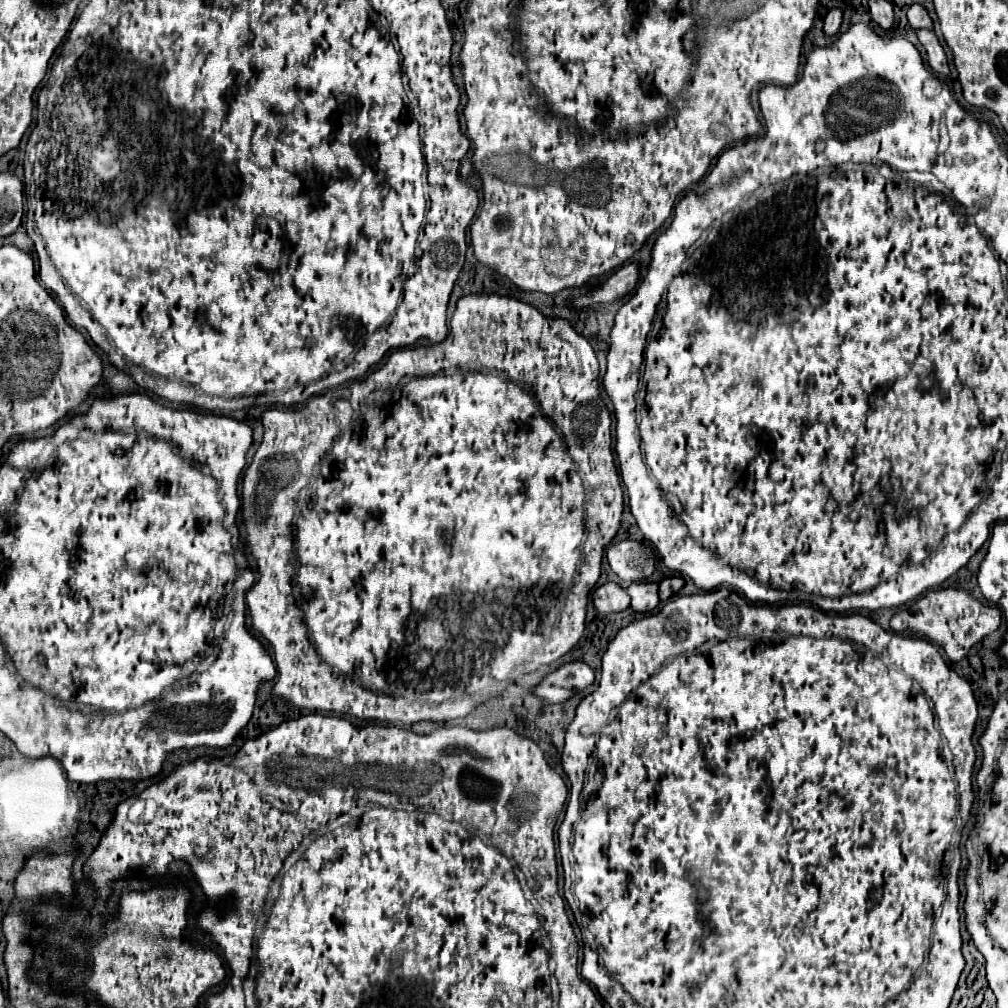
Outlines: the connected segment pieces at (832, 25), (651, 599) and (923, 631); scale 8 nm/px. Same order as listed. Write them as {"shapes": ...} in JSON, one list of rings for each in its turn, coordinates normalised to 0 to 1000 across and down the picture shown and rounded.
{"shapes":[[[[824,9],[824,11],[818,15],[818,27],[816,27],[816,31],[818,31],[820,35],[830,35],[830,31],[832,31],[832,27],[834,27],[834,17],[836,17],[834,9]]],[[[628,578],[622,582],[622,588],[626,592],[624,602],[630,606],[642,608],[654,600],[654,590],[652,590],[650,578]]],[[[938,582],[938,584],[928,584],[920,586],[918,592],[910,594],[908,598],[902,598],[894,602],[886,612],[884,612],[884,624],[888,628],[904,626],[910,630],[920,632],[922,636],[930,638],[936,642],[938,650],[947,658],[953,656],[959,646],[969,640],[971,636],[977,634],[977,630],[985,628],[993,618],[993,606],[985,600],[977,600],[963,592],[961,586],[957,584],[947,584],[947,582]]]]}

